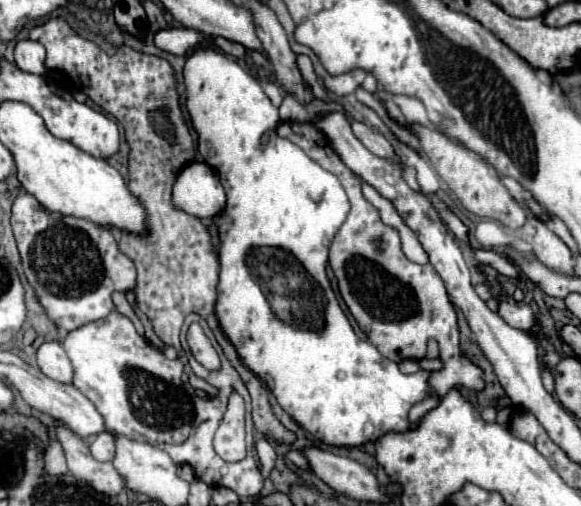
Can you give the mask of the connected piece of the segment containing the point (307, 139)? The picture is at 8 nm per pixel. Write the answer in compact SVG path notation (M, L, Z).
M285 120L277 126L275 132L277 136L289 138L293 144L303 148L307 156L311 156L321 168L335 174L349 196L351 212L331 242L329 264L333 268L333 274L339 280L339 292L349 312L359 322L369 342L385 358L393 362L421 360L425 358L427 340L435 338L439 342L443 370L433 372L433 376L429 378L429 386L431 392L435 392L440 398L426 398L415 404L409 411L410 423L417 423L455 386L463 386L474 391L482 390L485 381L481 370L471 360L459 354L457 314L453 304L449 302L443 280L439 278L435 268L431 264L421 266L407 260L407 256L401 250L399 232L381 222L379 210L369 200L365 200L361 192L363 182L343 164L343 160L331 148L329 138L315 124Z

